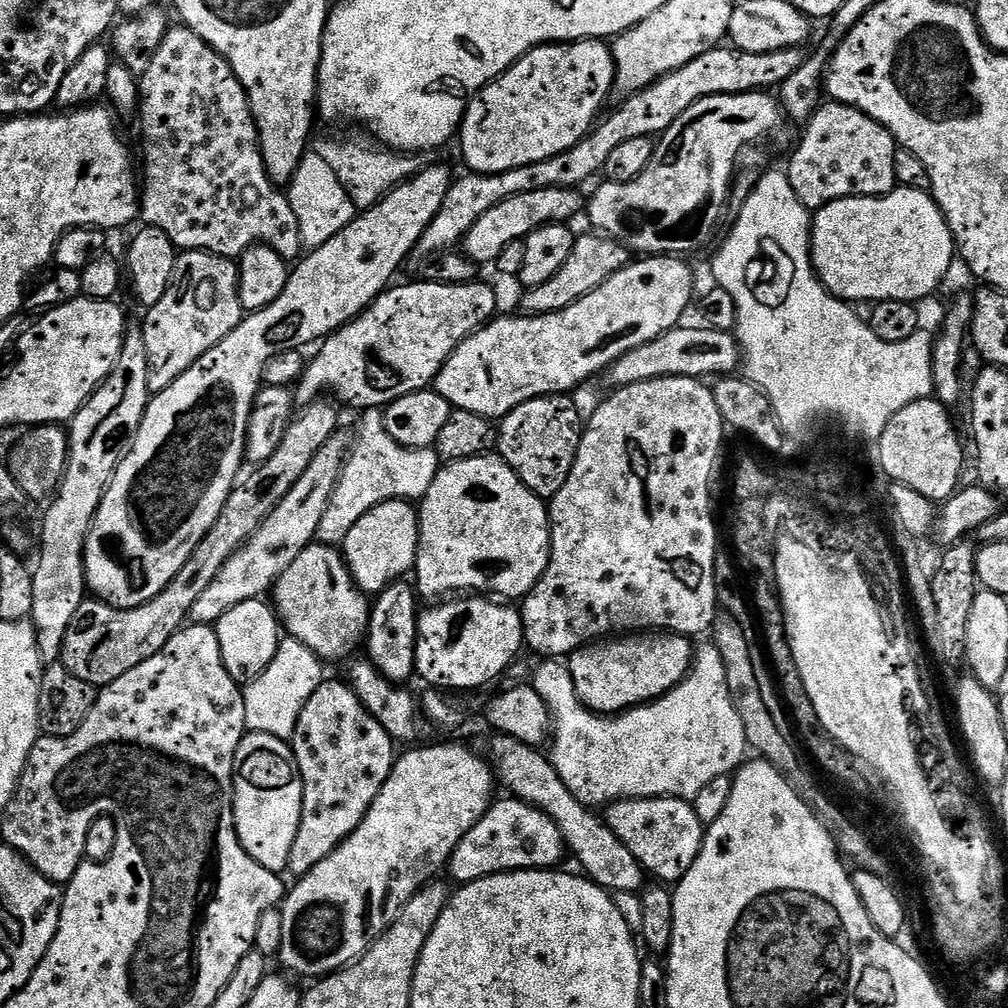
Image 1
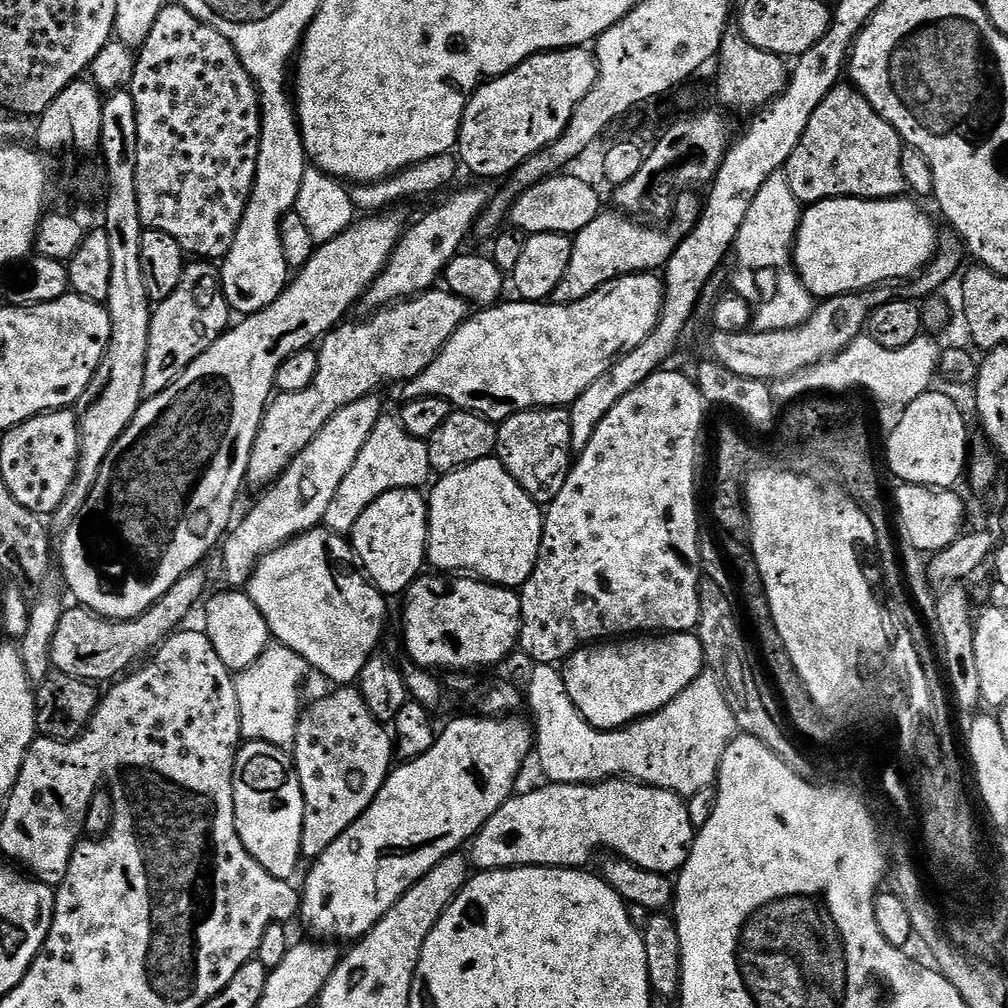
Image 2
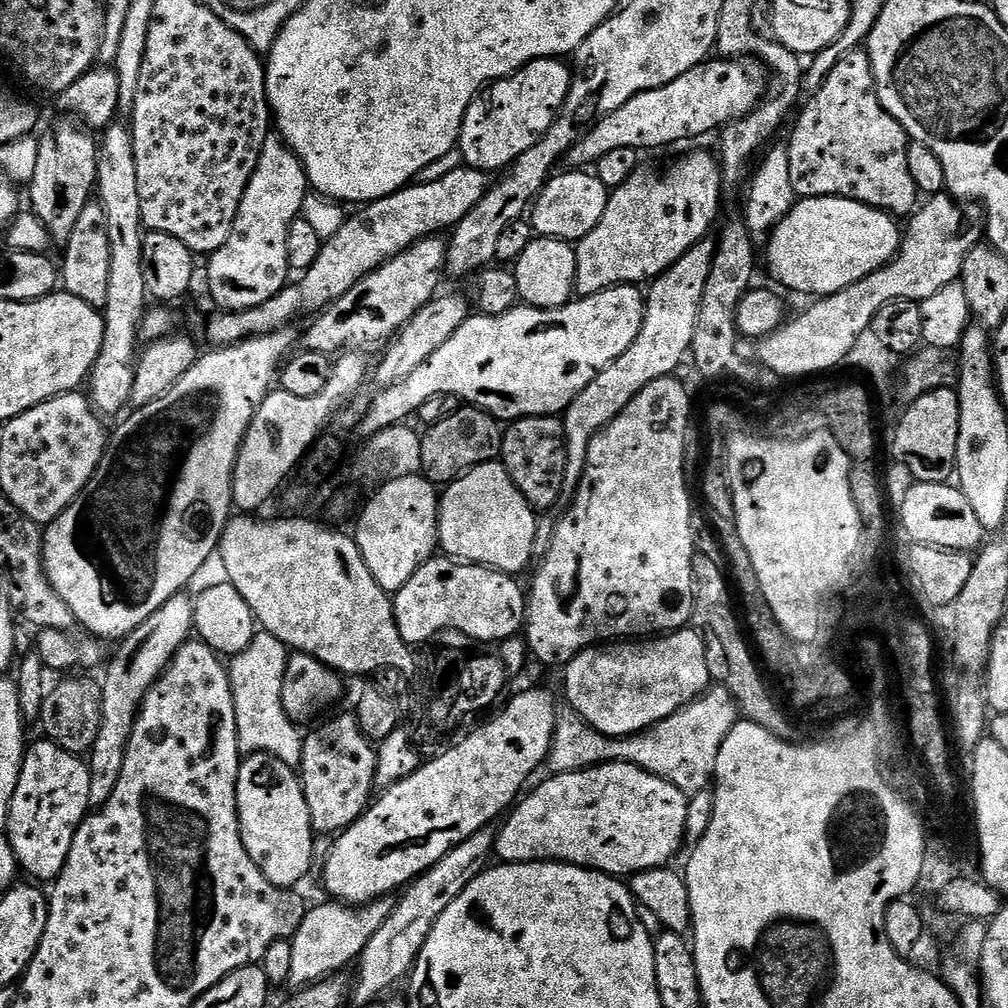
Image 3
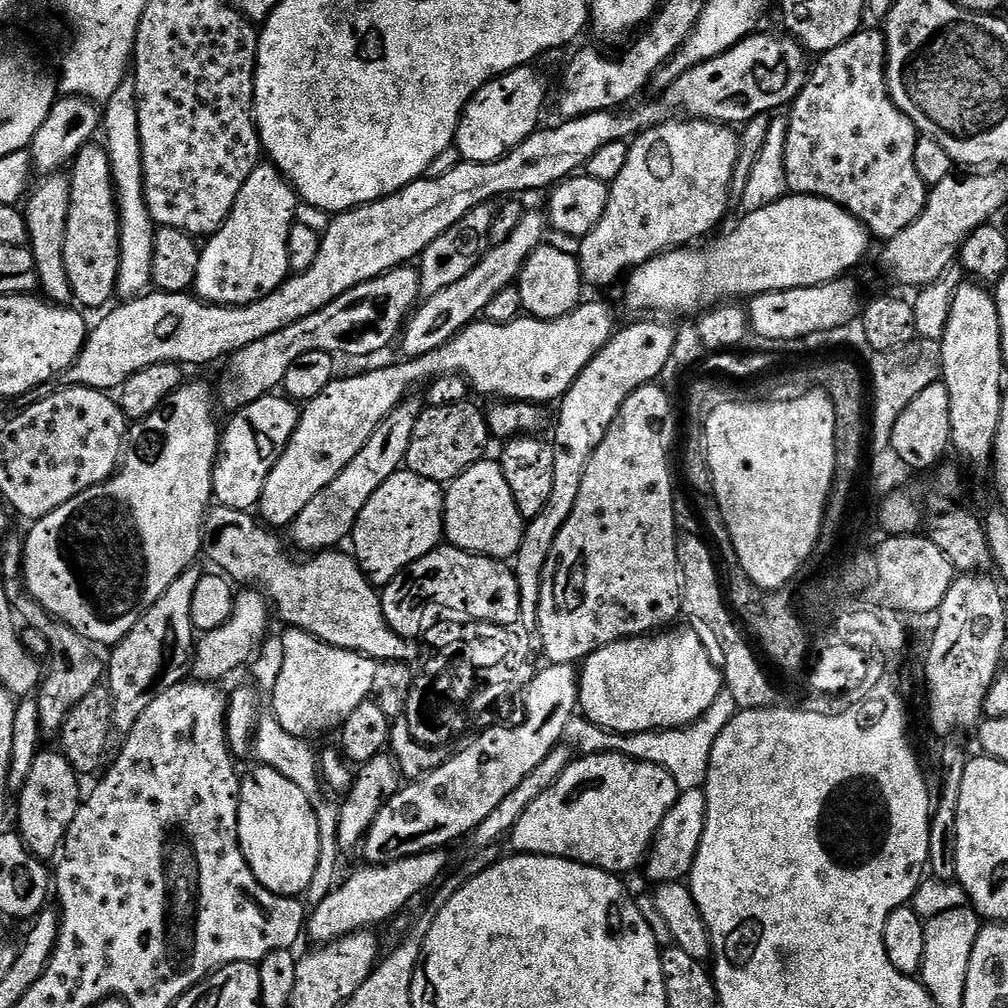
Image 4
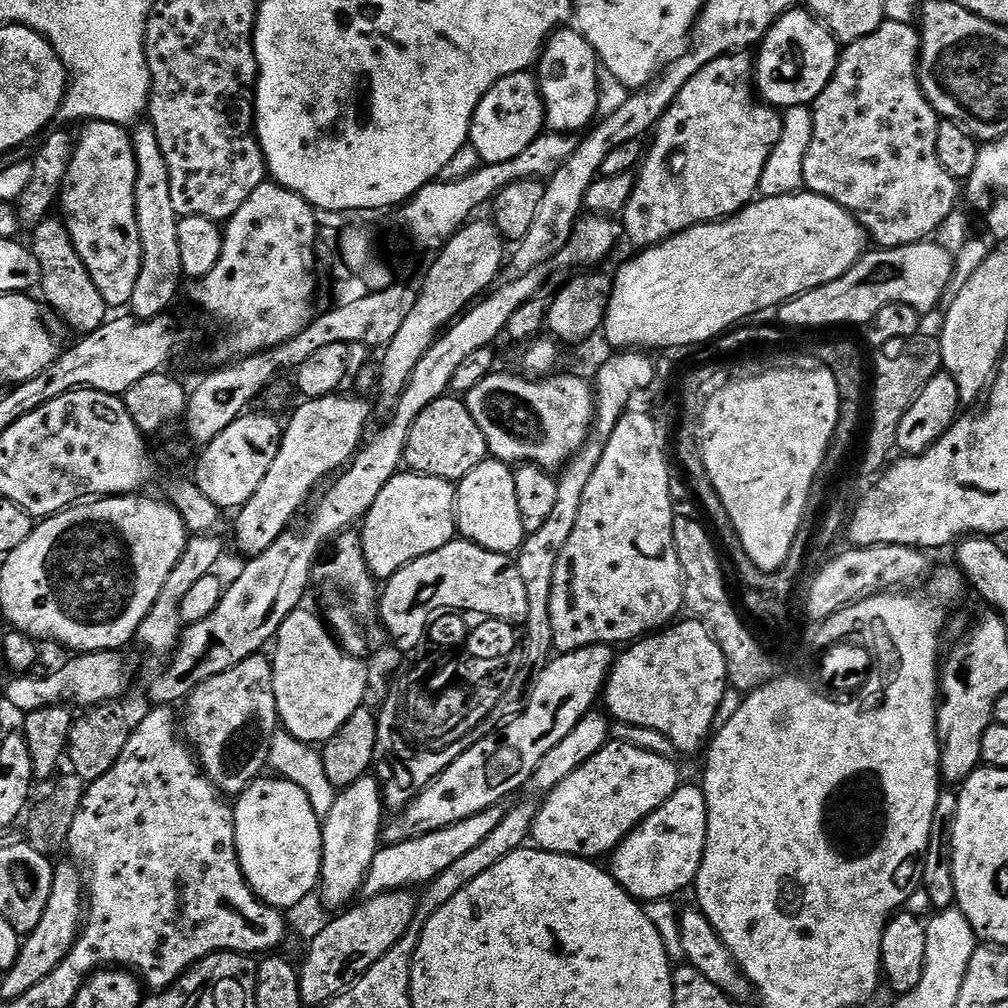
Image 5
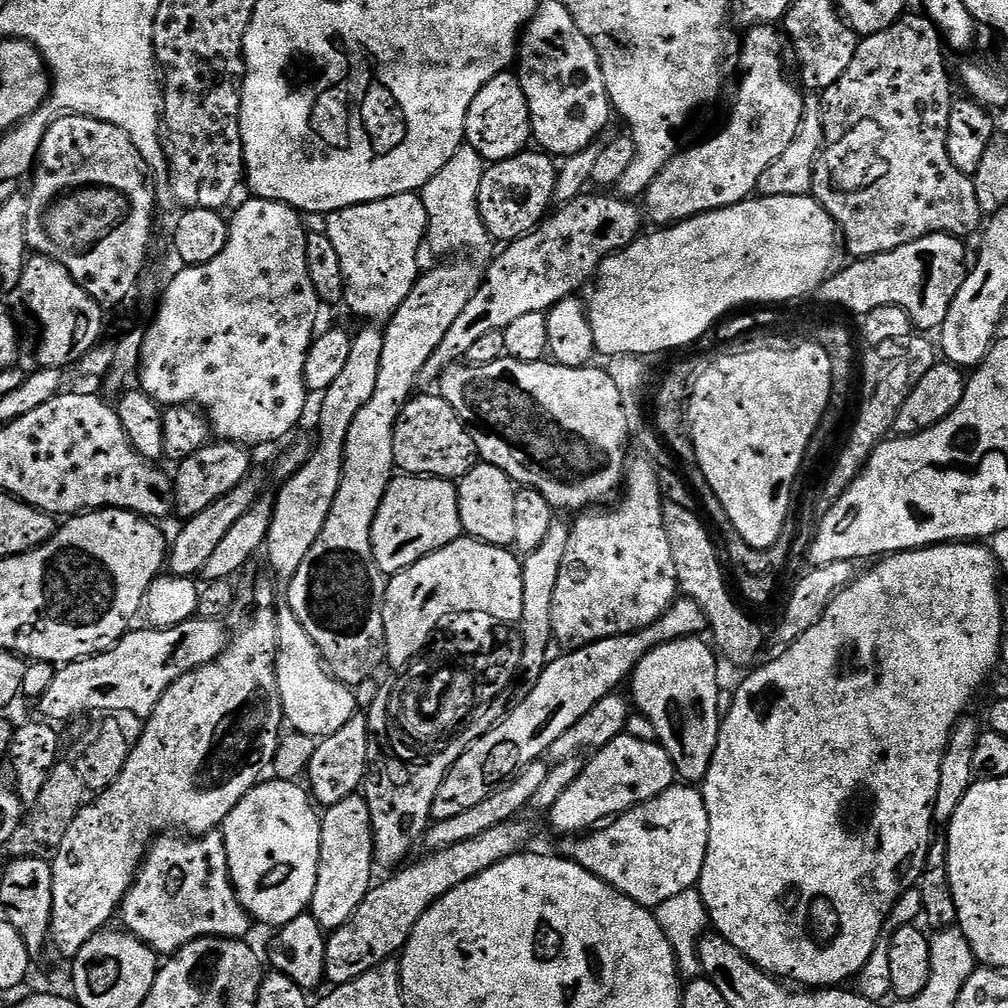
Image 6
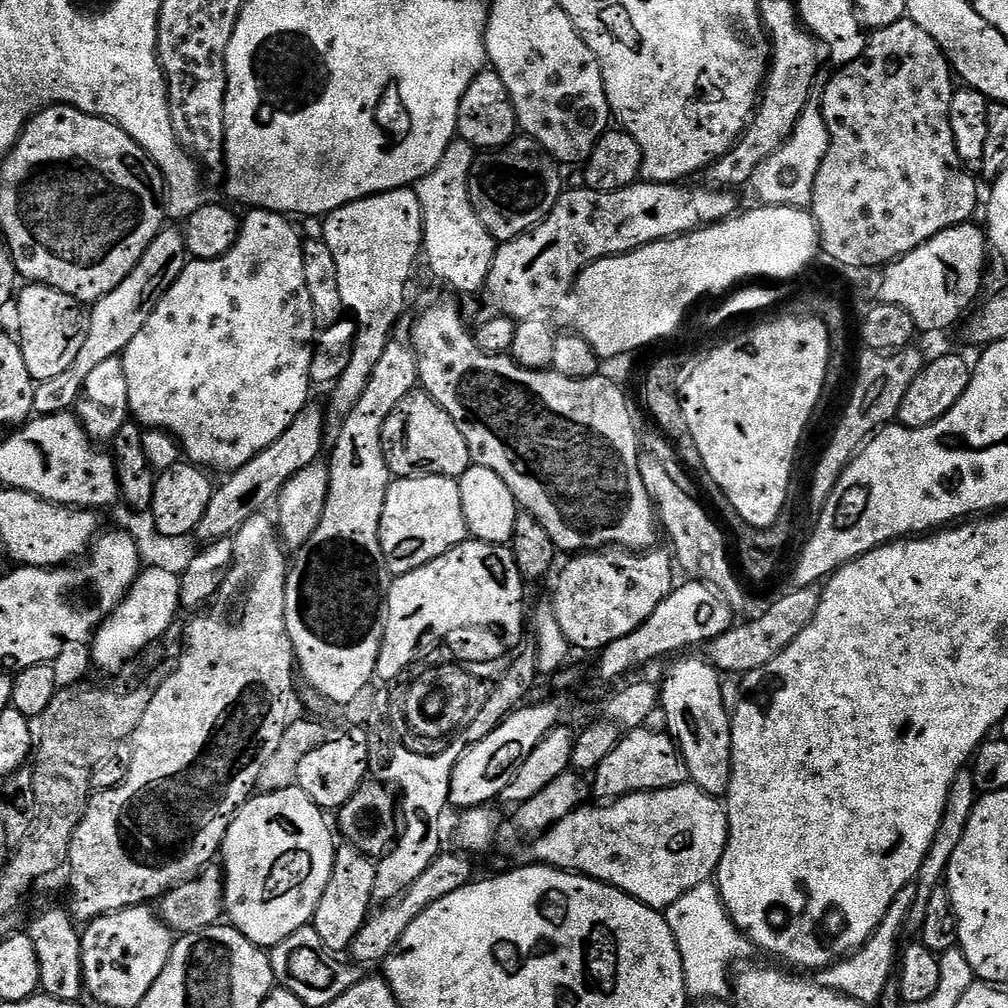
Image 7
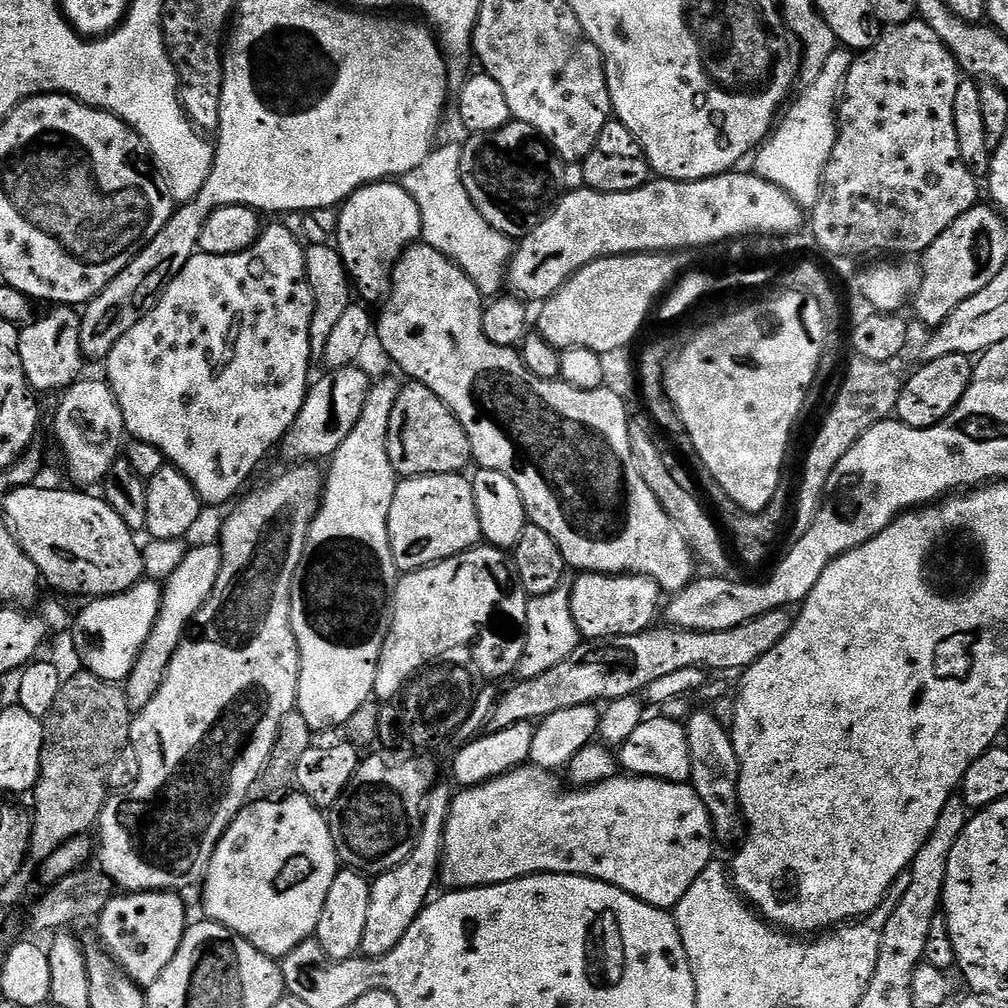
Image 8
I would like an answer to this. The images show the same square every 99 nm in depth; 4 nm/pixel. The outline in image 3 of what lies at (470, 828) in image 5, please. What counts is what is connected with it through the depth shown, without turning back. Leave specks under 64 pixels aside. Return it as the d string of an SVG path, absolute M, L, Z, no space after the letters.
M381 896L369 904L349 906L339 902L327 902L317 908L309 907L302 918L302 926L291 938L290 978L288 984L299 990L310 984L317 984L328 976L343 973L344 967L355 965L359 961L362 950L366 950L366 942L378 934L378 926L390 918L396 908L396 900L392 896Z

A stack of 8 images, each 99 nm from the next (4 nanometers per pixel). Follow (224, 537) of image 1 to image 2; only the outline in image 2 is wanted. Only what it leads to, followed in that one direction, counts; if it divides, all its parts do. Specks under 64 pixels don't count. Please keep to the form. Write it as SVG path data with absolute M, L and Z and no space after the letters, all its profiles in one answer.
M203 567L191 568L182 578L178 578L178 582L174 582L174 586L170 586L170 590L166 590L166 594L159 602L150 606L142 615L135 616L132 620L108 620L83 606L65 607L62 618L58 622L58 630L54 630L51 667L61 676L69 676L89 682L101 682L100 680L112 682L123 677L137 663L137 661L135 662L136 659L144 655L144 657L147 657L149 653L159 648L173 632L183 625L180 623L195 610L196 603L200 599L200 603L205 599L206 591L204 592L204 587L208 584L208 576L204 571Z

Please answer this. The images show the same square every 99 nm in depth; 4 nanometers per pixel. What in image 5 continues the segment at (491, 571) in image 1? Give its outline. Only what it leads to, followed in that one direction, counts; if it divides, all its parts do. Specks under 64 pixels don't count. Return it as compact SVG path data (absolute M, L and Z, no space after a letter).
M489 458L474 466L455 485L456 527L459 535L472 544L491 552L519 553L526 534L522 530L522 517L518 515L518 497L514 494L513 469L502 460Z

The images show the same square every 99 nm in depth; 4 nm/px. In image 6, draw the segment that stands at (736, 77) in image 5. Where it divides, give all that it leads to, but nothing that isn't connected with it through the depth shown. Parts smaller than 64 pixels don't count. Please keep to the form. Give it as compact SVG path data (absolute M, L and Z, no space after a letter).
M753 24L747 29L744 45L740 48L740 68L744 77L740 80L740 89L736 92L736 101L732 104L732 113L724 124L724 129L717 136L696 144L686 152L673 157L673 160L662 169L650 182L647 192L642 197L646 216L653 220L653 225L667 226L679 224L681 220L689 220L701 212L713 212L726 206L734 206L738 202L749 199L758 189L758 178L786 154L790 142L798 134L804 121L806 101L801 85L788 77L788 68L784 65L784 48L786 52L786 36L776 24Z

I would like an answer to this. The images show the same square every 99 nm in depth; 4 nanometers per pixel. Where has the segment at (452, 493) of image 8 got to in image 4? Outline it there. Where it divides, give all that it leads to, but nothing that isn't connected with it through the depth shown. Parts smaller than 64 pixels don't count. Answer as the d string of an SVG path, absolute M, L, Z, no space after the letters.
M407 470L394 473L386 478L386 482L382 482L382 486L378 486L378 490L374 490L374 498L370 498L362 514L358 514L358 522L350 537L350 544L356 547L354 559L371 584L383 586L392 583L414 561L441 547L444 536L444 493L445 489L433 480L427 480Z

